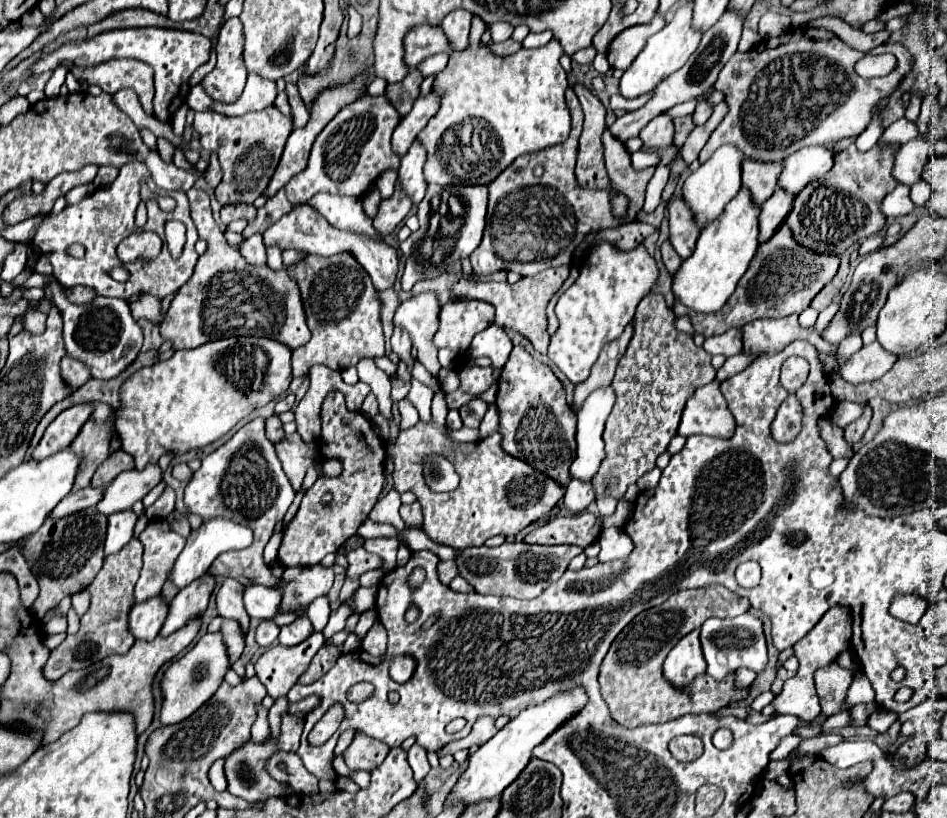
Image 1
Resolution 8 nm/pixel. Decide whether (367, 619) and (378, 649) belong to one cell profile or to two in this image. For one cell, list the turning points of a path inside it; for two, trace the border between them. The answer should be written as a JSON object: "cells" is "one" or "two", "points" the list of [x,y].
{"cells":"two","points":[[361,644],[362,639],[366,637],[367,632],[378,620]]}

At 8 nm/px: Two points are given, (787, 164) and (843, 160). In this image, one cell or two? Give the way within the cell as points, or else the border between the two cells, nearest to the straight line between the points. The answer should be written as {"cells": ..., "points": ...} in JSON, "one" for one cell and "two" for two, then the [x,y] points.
{"cells":"two","points":[[795,196],[808,183],[821,179],[832,170],[833,156],[836,150]]}

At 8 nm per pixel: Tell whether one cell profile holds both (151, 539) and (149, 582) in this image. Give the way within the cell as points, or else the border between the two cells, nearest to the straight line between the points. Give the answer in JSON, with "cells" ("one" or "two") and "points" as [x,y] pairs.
{"cells":"one","points":[[165,549]]}

